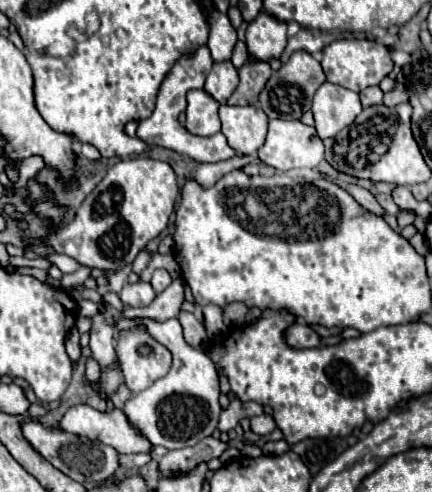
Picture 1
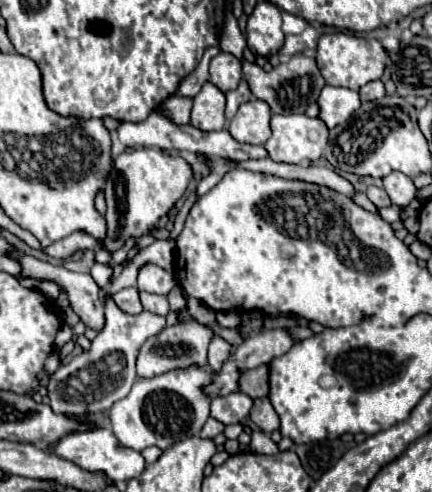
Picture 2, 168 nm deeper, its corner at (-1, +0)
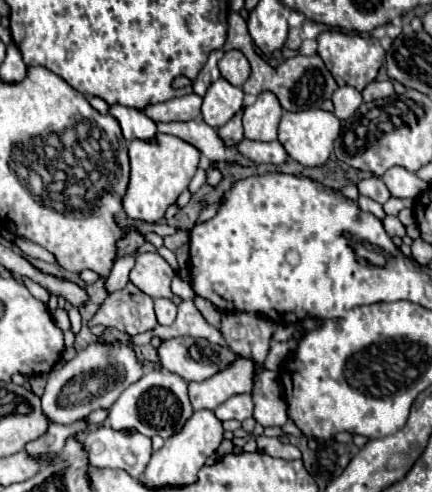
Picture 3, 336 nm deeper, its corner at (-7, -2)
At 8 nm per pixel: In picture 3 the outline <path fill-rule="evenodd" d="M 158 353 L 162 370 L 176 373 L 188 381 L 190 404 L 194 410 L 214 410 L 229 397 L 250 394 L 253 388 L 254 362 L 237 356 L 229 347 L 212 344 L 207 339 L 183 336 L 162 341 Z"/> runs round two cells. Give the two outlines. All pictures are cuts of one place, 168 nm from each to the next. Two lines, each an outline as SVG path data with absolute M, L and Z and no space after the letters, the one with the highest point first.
M190 336L162 341L158 353L162 370L176 373L188 382L210 379L237 360L231 348Z
M244 357L237 360L214 377L205 381L188 382L191 408L214 410L229 397L251 393L255 364Z

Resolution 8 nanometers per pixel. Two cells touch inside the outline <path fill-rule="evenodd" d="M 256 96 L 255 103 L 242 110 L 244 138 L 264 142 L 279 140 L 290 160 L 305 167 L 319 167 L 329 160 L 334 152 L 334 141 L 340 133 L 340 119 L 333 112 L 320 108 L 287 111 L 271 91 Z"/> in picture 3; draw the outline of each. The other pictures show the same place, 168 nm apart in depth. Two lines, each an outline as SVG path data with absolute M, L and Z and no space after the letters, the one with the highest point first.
M263 91L256 96L255 103L242 110L244 138L253 141L276 141L284 109L271 91Z
M320 108L294 112L284 110L278 126L278 140L289 153L290 160L305 167L324 165L333 155L334 141L339 133L340 119L333 112Z

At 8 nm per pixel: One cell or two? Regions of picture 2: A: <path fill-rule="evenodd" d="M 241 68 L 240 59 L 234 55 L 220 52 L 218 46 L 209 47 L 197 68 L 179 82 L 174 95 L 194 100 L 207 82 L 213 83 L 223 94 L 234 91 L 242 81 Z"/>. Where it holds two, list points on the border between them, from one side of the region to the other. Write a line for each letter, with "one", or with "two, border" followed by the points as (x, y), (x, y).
A: two, border (220, 52), (209, 62), (208, 73), (210, 81)

